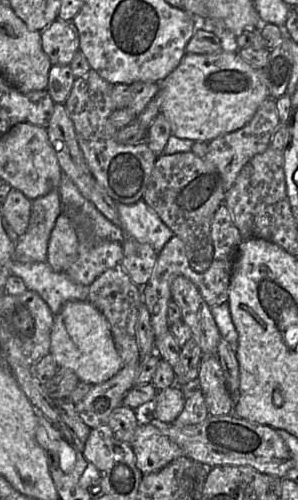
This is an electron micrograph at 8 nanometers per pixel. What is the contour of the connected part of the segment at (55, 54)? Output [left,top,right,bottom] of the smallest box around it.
[41,20,79,65]

